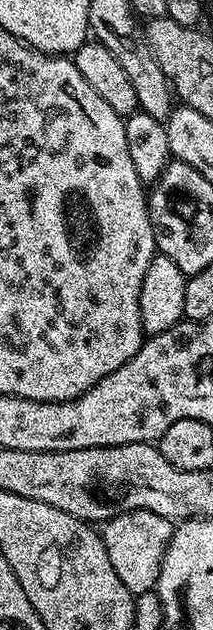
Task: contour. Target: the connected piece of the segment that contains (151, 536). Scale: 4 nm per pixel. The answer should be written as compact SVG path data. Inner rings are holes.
M149 510L122 512L102 525L101 535L105 542L105 550L109 550L109 562L113 562L117 578L125 582L125 590L129 590L132 596L145 594L158 585L161 562L171 541L172 531L172 521Z

